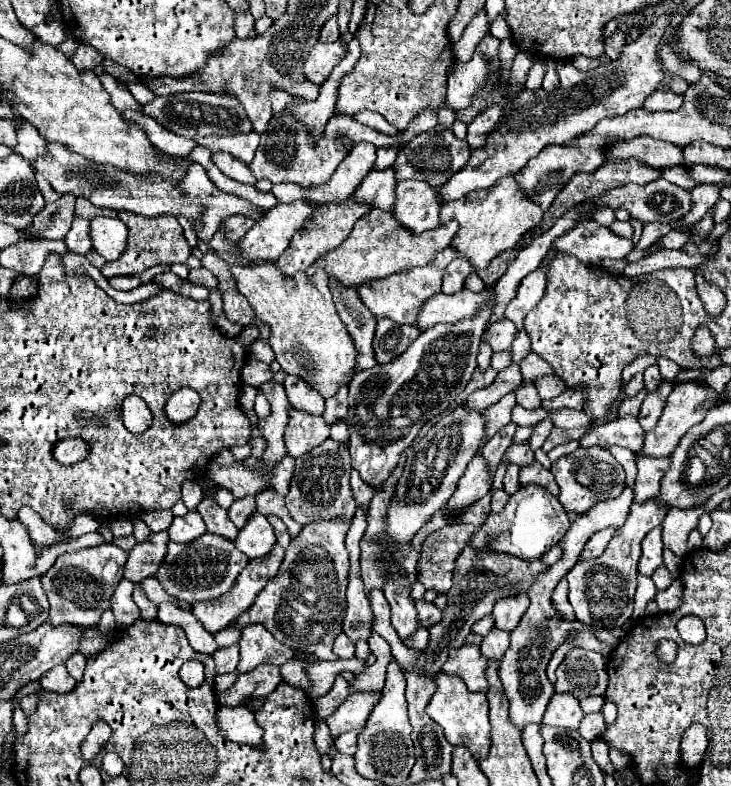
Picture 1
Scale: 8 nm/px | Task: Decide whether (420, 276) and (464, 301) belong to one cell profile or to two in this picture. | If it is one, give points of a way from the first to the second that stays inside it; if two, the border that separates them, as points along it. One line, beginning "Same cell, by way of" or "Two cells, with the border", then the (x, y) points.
Two cells, with the border (415, 324), (417, 313), (421, 310), (423, 303), (427, 299), (429, 299), (429, 297), (432, 297), (433, 295), (442, 292)

